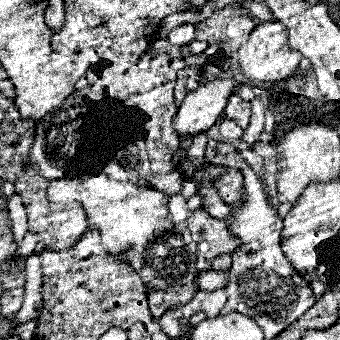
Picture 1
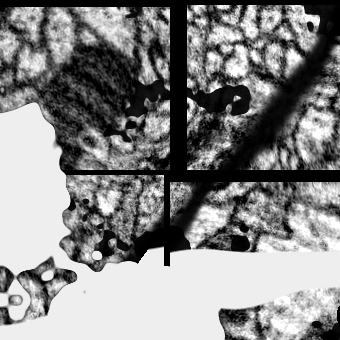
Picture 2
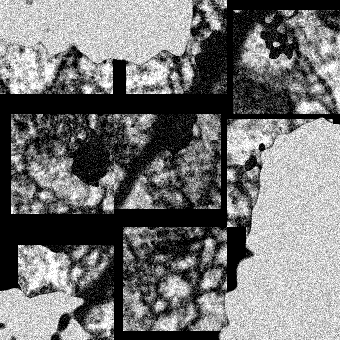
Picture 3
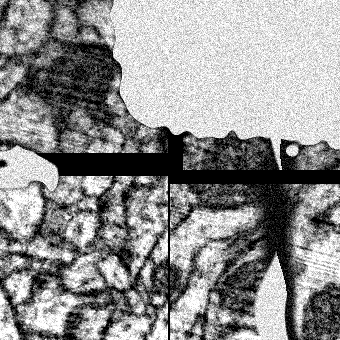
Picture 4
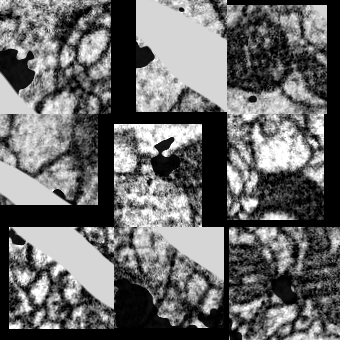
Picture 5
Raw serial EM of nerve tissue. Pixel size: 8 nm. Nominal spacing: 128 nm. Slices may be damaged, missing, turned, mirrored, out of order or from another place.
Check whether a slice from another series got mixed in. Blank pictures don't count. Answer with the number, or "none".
none

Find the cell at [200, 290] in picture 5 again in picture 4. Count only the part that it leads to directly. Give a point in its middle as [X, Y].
[17, 284]

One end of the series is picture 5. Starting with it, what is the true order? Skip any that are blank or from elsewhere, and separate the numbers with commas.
5, 1, 3, 4, 2

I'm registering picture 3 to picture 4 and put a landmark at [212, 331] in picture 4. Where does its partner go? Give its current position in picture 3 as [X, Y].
[128, 294]

